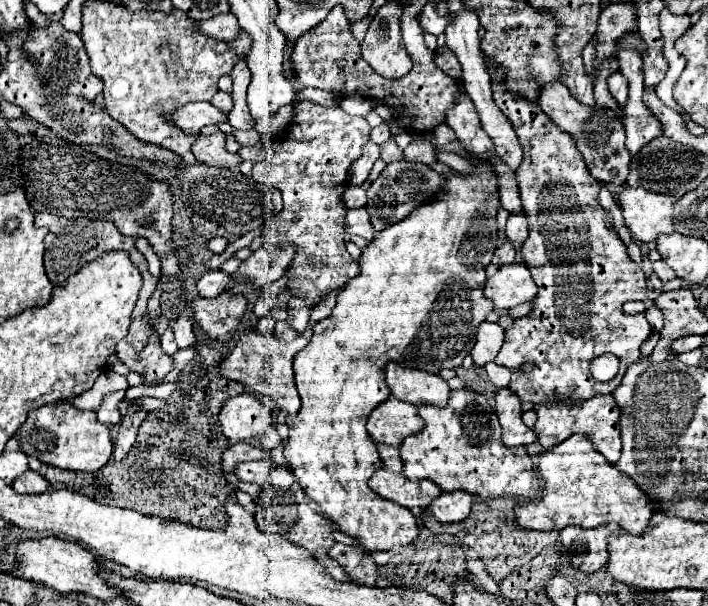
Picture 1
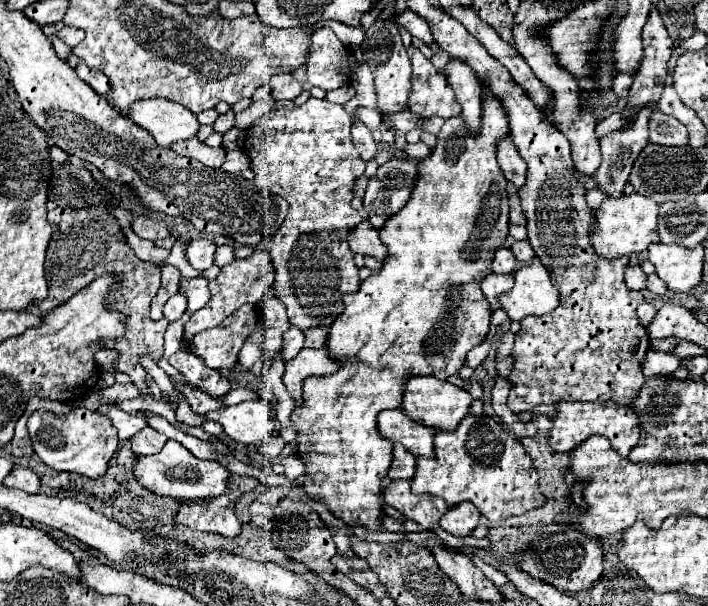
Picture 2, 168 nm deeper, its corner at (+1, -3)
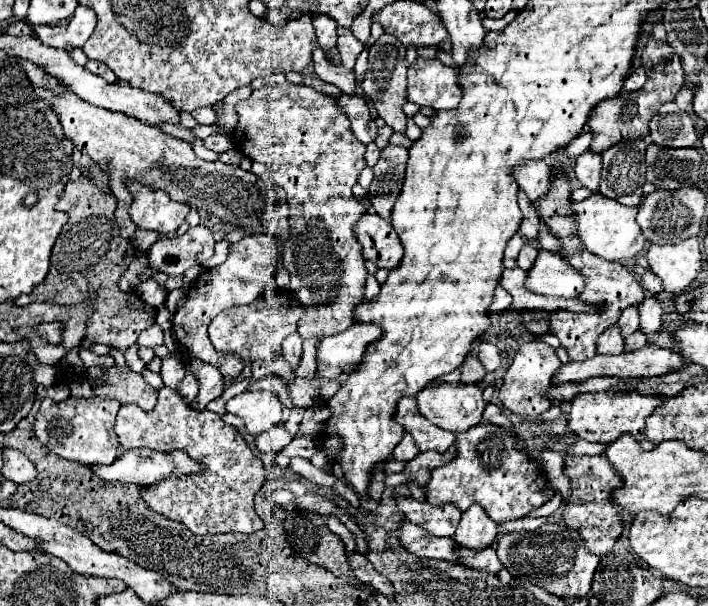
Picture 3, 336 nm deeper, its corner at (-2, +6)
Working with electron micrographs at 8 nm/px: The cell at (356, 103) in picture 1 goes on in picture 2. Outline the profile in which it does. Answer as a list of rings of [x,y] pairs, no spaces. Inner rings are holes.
[[[356,120],[352,124],[352,142],[354,142],[354,146],[356,146],[356,150],[358,150],[358,154],[360,154],[360,158],[364,162],[368,162],[368,160],[374,158],[374,154],[376,154],[376,142],[372,138],[372,132],[360,120]]]

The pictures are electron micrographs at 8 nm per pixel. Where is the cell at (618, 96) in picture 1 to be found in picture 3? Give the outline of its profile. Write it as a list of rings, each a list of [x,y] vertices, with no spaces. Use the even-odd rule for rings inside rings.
[[[637,67],[627,79],[625,79],[625,91],[637,91],[645,85],[645,79],[647,79],[647,73],[643,67]]]

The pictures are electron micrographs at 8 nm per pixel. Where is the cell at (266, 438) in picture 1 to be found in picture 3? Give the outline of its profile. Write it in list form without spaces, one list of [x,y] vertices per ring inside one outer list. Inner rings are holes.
[[[277,425],[257,437],[257,449],[265,455],[277,455],[285,445],[291,443],[291,439],[293,439],[293,435],[289,435],[285,431],[285,427]]]

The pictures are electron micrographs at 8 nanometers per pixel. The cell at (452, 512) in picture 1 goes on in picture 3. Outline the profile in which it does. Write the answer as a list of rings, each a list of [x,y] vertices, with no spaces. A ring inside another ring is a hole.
[[[473,503],[467,511],[463,511],[453,539],[461,547],[483,549],[495,541],[495,535],[497,535],[497,523],[491,523],[483,507]]]

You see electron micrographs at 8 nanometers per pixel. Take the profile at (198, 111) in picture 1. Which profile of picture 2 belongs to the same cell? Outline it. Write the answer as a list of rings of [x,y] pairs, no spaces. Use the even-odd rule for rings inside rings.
[[[164,98],[136,100],[126,114],[138,126],[148,130],[160,146],[170,146],[176,140],[194,138],[200,126],[196,114],[188,112],[188,108],[182,104]]]

